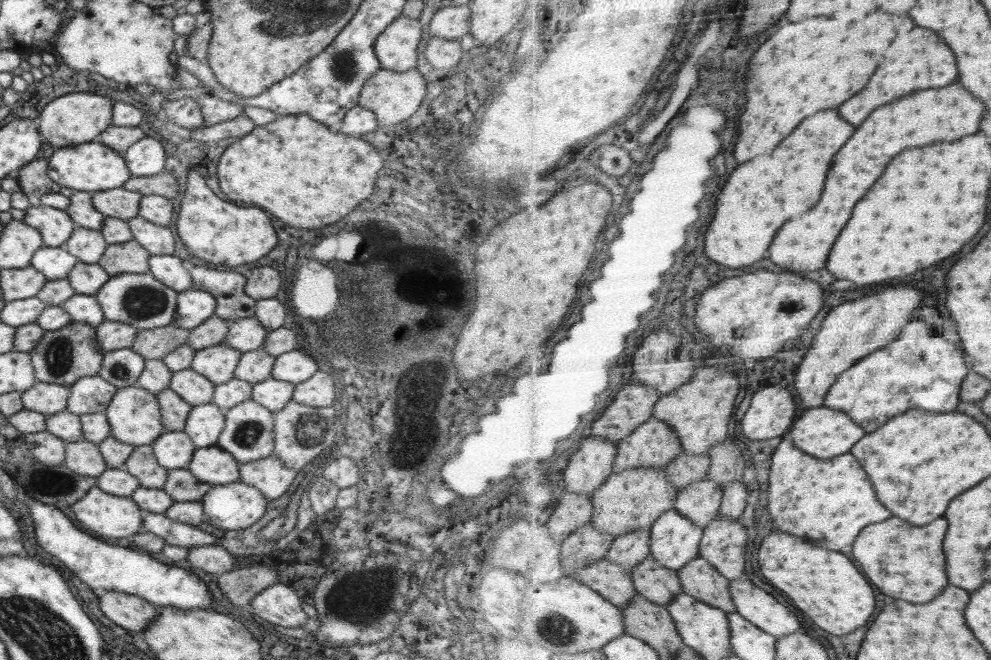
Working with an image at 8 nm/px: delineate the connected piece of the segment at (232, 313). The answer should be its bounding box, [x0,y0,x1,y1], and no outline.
[188,264,255,322]

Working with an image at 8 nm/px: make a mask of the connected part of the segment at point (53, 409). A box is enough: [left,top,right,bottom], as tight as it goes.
[22,381,70,415]

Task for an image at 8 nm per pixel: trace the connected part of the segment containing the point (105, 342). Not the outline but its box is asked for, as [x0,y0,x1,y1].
[95,320,138,352]

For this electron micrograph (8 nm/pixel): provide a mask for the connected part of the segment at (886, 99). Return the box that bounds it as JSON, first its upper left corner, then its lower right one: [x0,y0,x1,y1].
[840,28,960,126]

